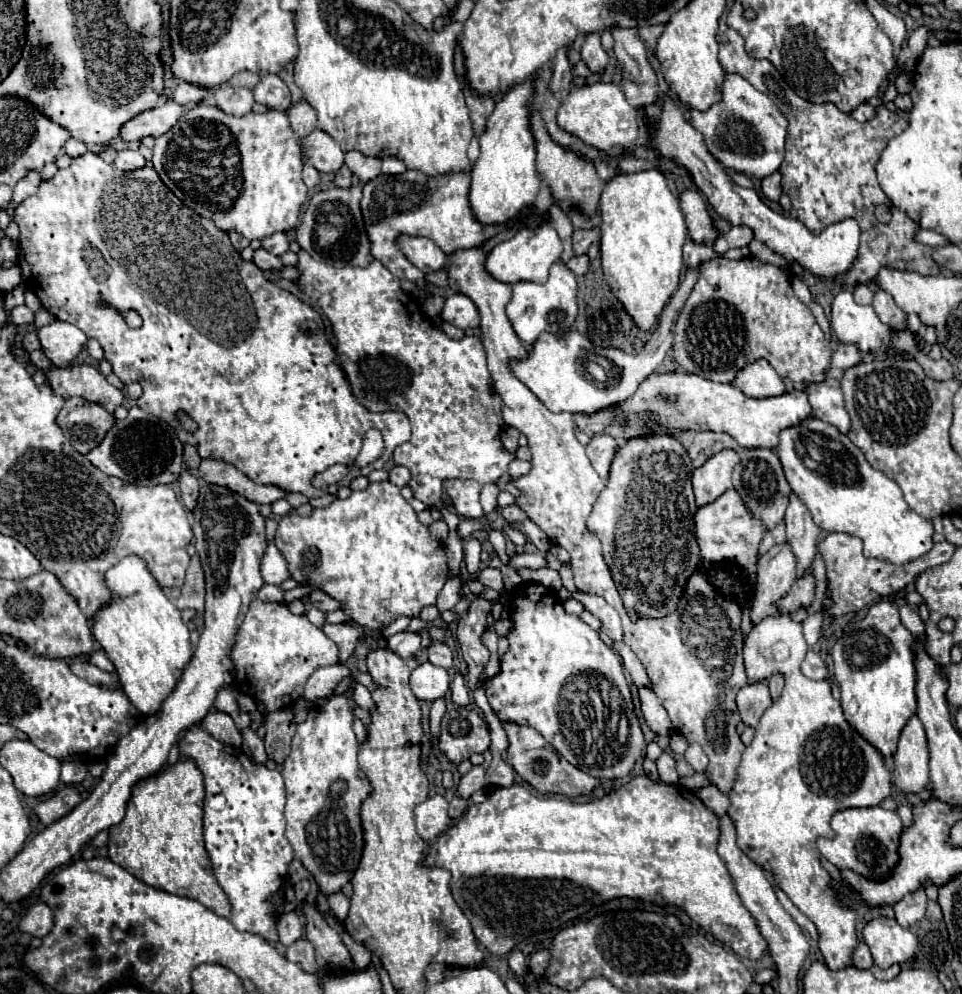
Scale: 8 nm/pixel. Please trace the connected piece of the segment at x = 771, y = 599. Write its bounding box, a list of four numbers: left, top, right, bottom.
[751,543,797,623]

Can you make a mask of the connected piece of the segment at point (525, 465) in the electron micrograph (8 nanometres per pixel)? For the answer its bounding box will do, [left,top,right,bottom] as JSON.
[509,459,531,481]

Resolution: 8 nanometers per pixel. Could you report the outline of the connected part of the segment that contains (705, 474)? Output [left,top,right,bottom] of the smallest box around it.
[691,449,739,507]

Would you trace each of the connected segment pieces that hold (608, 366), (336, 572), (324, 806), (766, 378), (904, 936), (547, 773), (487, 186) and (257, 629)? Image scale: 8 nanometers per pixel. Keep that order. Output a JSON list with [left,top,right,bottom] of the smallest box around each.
[[511,267,699,413],[275,481,449,631],[281,695,371,895],[733,359,785,397],[863,917,917,969],[505,723,599,797],[469,81,541,225],[231,599,339,711]]

